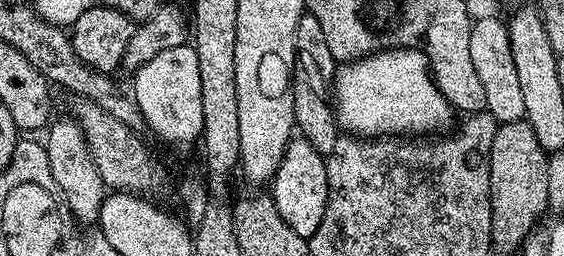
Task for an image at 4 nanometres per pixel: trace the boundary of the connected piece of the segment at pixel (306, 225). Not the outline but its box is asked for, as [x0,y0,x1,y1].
[271,137,328,240]

